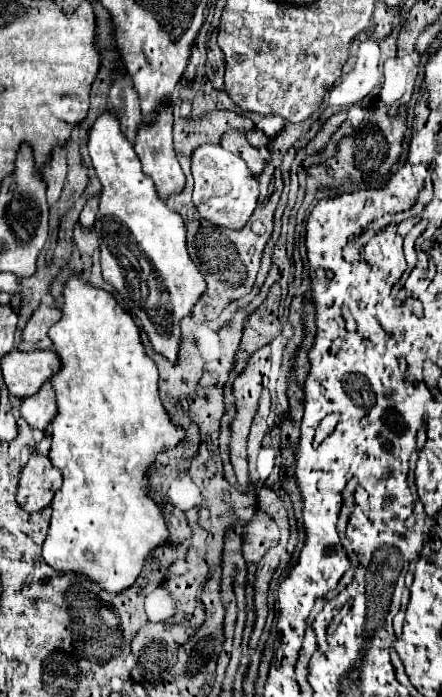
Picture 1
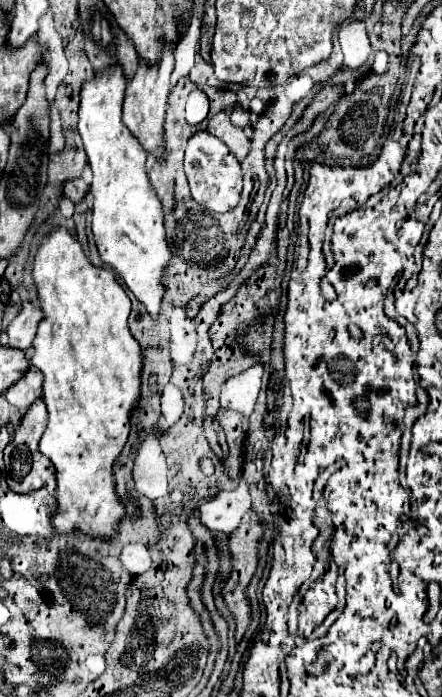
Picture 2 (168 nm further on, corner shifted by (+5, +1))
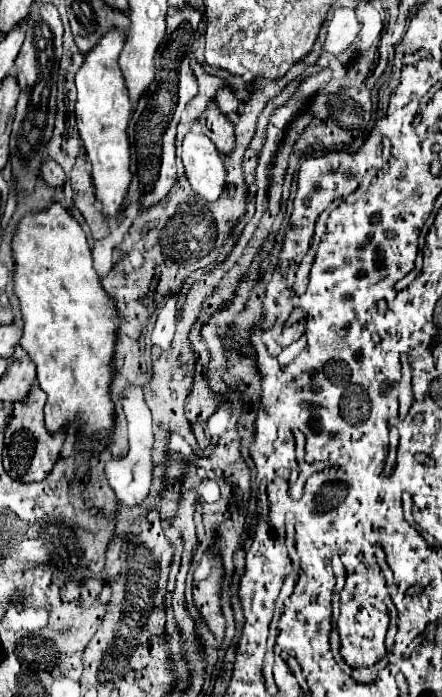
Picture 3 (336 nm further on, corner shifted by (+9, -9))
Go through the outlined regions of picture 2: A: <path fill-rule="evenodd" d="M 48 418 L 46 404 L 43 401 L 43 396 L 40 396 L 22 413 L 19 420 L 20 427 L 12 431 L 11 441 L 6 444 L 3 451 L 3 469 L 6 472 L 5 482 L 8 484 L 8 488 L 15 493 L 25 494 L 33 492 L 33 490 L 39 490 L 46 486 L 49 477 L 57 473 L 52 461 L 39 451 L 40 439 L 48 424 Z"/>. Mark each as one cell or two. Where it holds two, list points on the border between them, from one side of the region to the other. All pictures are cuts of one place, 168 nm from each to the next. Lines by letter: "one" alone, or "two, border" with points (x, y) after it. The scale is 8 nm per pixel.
A: one

